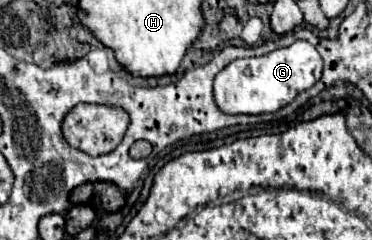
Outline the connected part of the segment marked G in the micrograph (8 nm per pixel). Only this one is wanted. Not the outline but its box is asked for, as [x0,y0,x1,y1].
[214,41,322,113]

